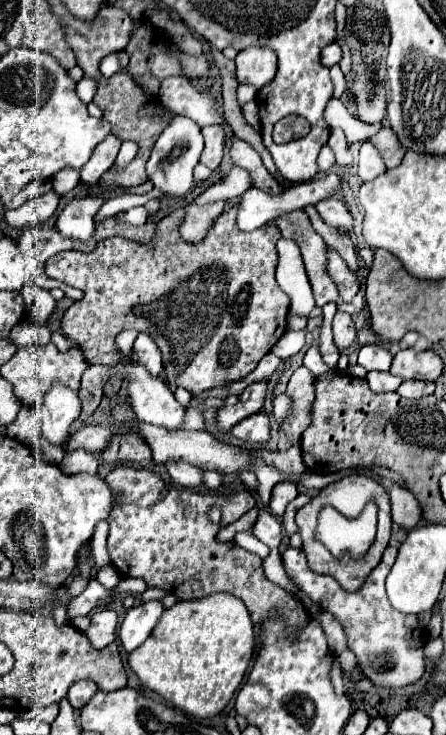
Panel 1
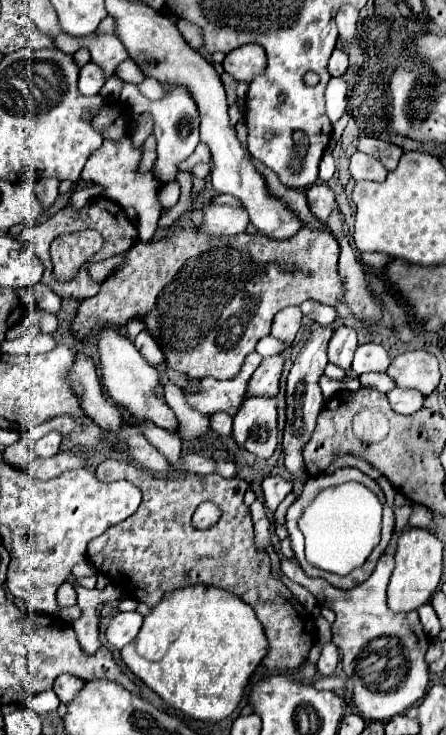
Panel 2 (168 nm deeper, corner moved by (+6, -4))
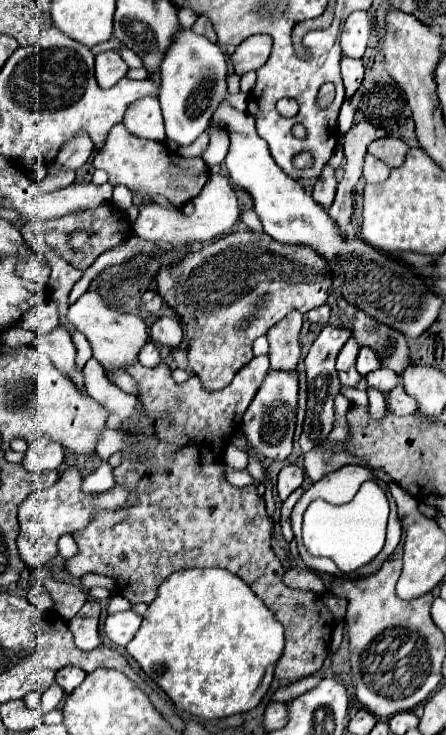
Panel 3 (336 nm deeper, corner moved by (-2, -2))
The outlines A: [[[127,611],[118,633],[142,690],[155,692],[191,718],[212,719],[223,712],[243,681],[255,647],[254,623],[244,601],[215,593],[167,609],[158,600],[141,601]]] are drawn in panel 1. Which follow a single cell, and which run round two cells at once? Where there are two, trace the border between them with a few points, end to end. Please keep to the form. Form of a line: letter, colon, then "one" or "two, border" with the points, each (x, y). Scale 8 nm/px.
A: two, border (166, 609), (147, 638), (129, 653)

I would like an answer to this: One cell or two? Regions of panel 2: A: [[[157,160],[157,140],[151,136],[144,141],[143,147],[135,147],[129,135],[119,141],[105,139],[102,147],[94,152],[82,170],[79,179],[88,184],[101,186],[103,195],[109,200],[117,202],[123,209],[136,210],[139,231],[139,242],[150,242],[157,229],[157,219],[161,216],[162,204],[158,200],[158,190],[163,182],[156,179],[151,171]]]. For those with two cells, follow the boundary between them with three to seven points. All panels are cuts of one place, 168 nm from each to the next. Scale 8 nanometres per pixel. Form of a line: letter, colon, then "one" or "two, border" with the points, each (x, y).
A: two, border (143, 147), (140, 153), (138, 169), (141, 172), (150, 171)

